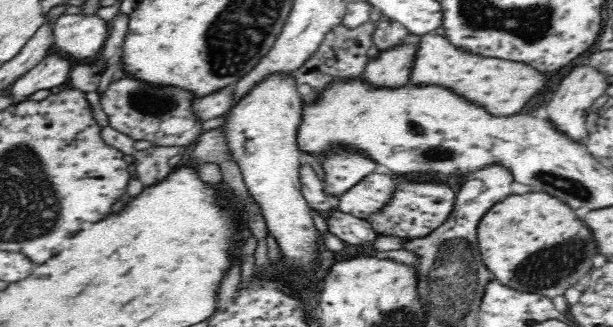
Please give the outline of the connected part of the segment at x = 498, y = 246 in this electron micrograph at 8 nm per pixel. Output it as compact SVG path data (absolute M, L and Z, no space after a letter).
M525 193L525 195L509 195L505 201L493 205L489 213L481 218L481 225L477 229L479 249L483 263L487 269L495 275L501 283L519 283L509 285L513 289L539 293L549 299L565 295L567 289L571 289L579 283L579 280L593 271L593 257L597 255L597 241L593 235L589 235L589 227L577 217L577 213L565 205L565 201L559 201L550 193Z

